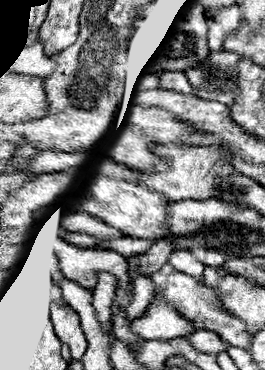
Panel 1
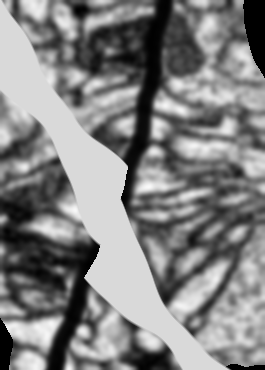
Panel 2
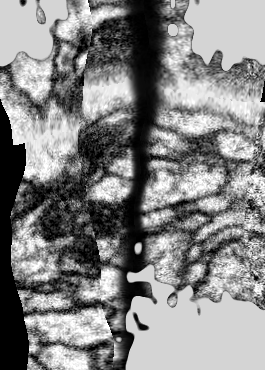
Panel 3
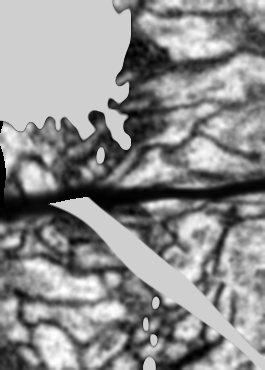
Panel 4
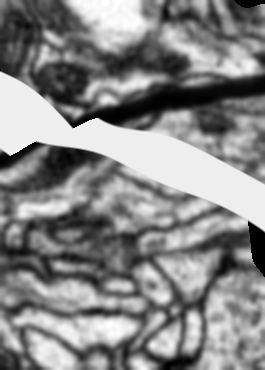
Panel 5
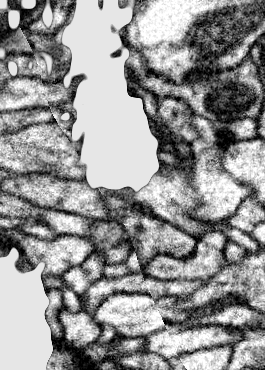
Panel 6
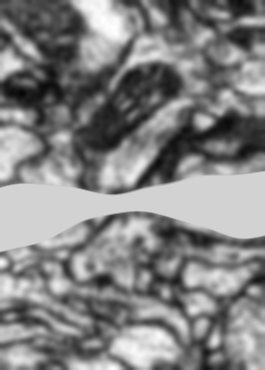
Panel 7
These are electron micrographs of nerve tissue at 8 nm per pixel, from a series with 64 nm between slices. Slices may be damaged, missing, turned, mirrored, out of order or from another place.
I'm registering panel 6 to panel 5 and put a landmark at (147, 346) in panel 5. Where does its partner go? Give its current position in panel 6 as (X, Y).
(97, 328)

